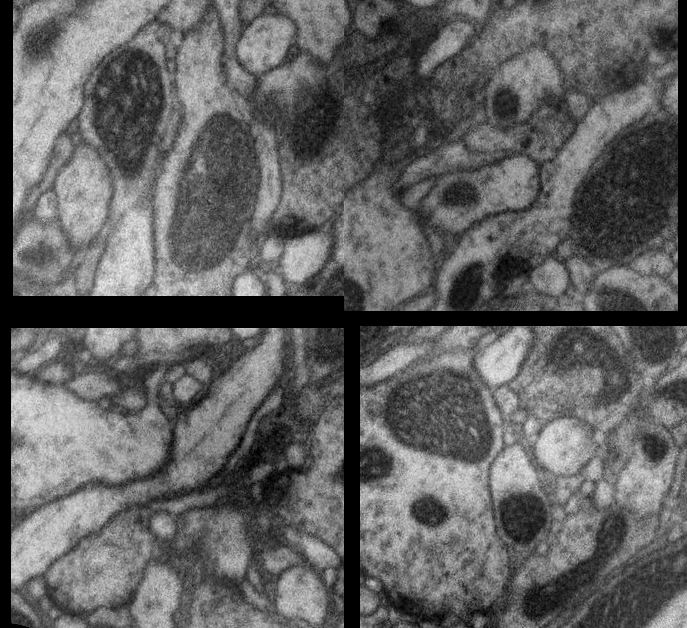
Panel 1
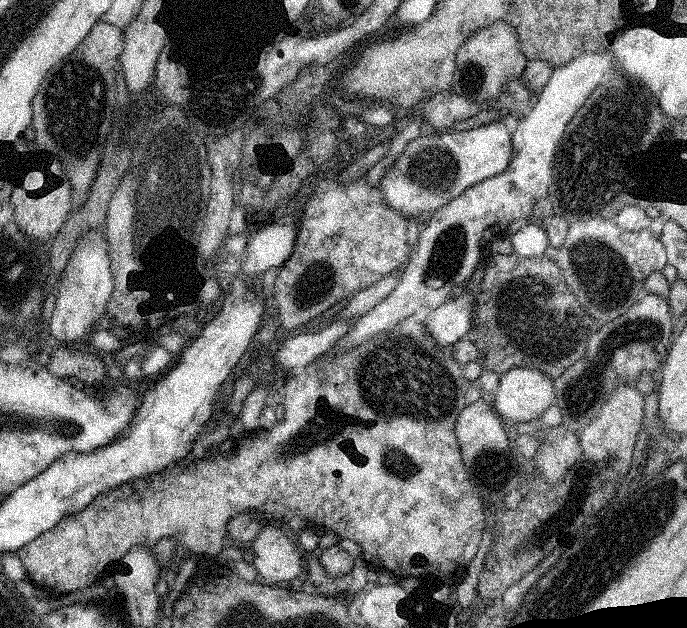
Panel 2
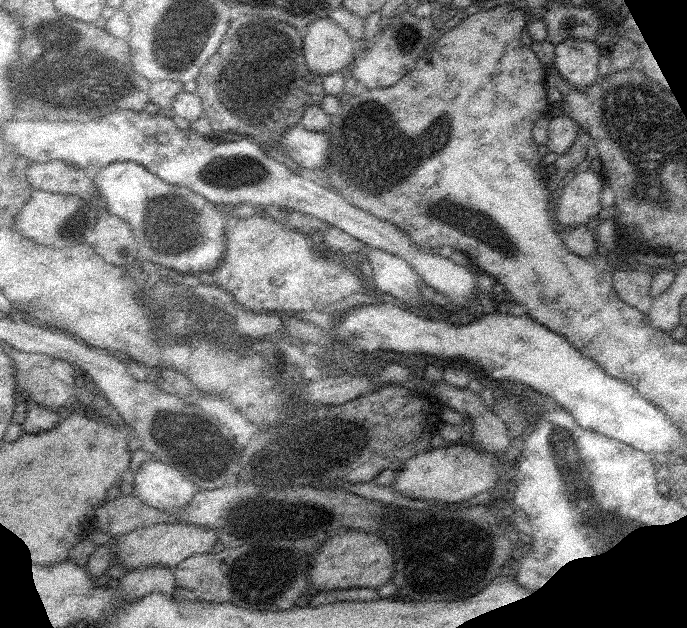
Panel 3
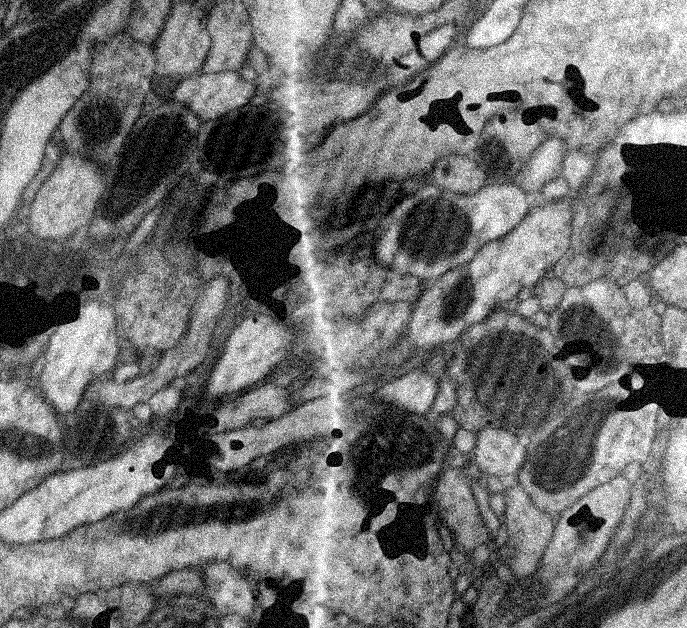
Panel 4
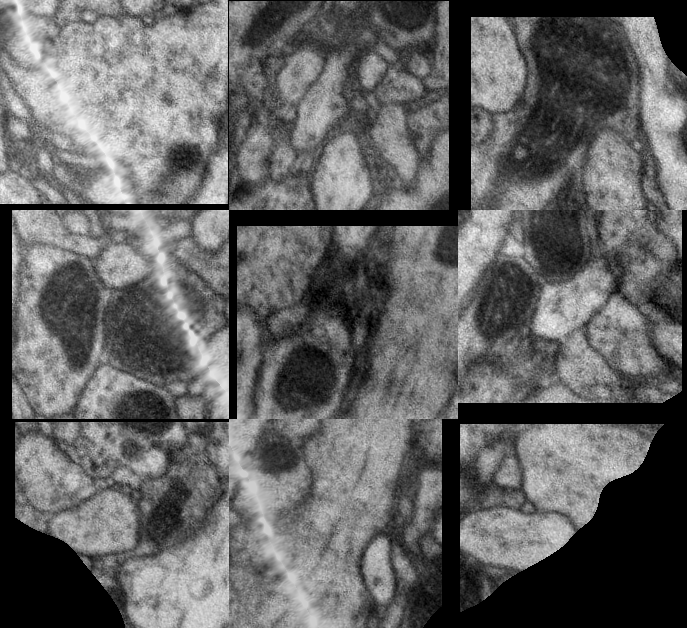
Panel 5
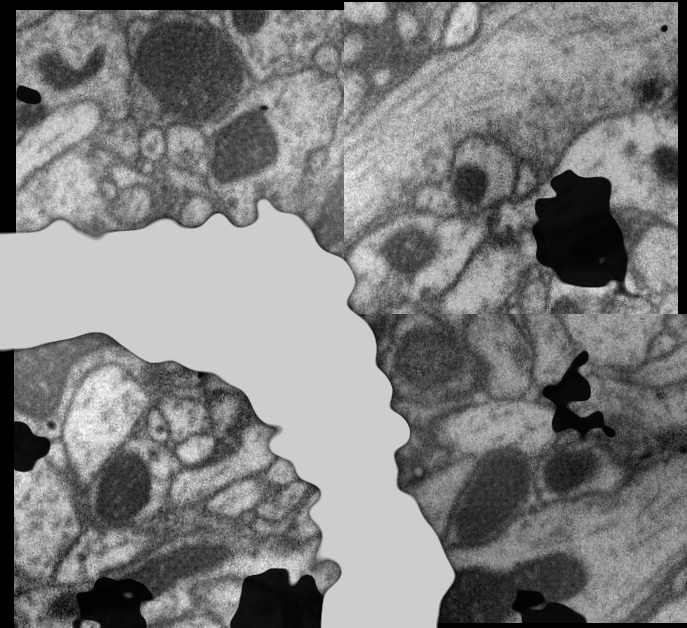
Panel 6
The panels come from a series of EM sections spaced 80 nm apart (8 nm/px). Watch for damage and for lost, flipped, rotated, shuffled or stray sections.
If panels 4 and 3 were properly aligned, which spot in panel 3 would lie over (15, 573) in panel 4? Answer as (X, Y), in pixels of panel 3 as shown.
(682, 400)

